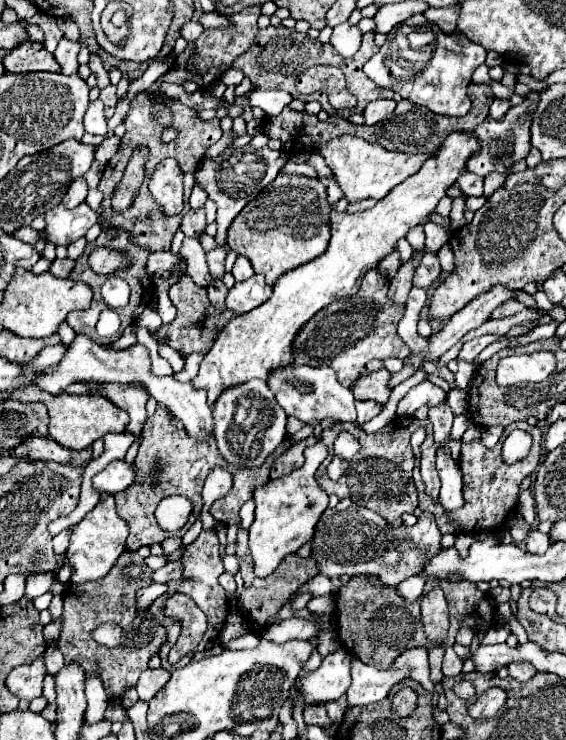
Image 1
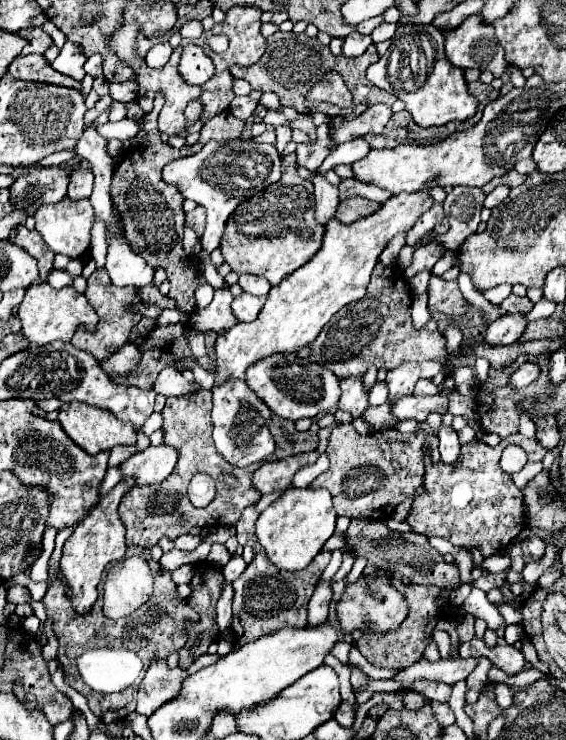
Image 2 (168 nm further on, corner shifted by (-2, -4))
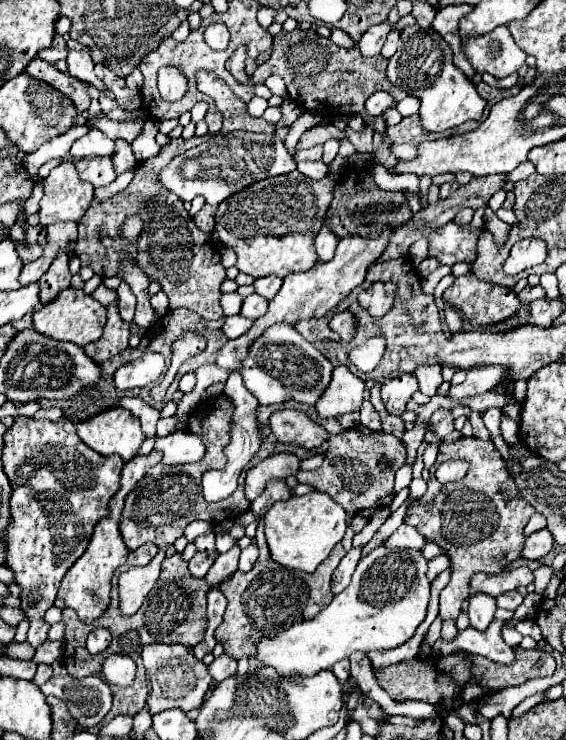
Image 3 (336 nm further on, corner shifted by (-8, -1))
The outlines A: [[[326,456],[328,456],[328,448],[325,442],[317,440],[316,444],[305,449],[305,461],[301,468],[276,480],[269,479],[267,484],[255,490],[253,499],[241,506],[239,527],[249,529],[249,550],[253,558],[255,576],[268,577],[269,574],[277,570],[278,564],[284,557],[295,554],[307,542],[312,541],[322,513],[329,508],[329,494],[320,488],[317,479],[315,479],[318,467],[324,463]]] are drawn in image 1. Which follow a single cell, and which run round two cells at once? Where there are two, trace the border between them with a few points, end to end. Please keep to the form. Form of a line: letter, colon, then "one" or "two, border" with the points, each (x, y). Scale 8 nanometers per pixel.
A: two, border (253, 499), (254, 517), (249, 528)

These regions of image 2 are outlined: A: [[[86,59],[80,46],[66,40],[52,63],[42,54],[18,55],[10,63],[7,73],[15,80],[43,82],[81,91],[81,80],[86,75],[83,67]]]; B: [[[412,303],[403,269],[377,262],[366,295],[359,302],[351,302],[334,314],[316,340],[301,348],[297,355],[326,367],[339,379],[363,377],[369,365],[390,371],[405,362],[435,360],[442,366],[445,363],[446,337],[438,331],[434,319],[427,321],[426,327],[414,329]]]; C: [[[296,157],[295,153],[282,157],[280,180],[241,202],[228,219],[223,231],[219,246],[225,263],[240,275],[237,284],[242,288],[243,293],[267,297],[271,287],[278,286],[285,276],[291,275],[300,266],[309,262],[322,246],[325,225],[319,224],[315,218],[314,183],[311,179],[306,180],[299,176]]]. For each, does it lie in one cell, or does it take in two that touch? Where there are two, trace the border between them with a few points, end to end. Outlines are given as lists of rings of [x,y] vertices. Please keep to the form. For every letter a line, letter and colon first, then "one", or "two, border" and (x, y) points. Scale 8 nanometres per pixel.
A: two, border (51, 63), (59, 72), (80, 81)
B: one
C: two, border (239, 274), (247, 272), (260, 275), (271, 286)

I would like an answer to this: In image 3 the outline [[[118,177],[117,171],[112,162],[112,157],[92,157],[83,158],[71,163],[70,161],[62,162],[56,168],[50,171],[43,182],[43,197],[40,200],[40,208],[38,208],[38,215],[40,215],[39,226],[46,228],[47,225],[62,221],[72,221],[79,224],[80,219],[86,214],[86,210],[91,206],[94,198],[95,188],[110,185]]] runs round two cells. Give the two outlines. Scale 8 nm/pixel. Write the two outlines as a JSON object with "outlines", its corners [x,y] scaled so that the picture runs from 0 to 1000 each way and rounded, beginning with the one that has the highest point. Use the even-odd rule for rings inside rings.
{"outlines":[[[[163,212],[133,218],[133,226],[143,245],[163,247],[164,253],[184,253],[194,250],[208,239],[198,219],[198,212]]],[[[110,219],[72,245],[76,266],[65,286],[71,291],[69,305],[81,308],[101,299],[140,303],[163,270],[168,270],[168,253],[163,247],[143,245],[133,219]]]]}

